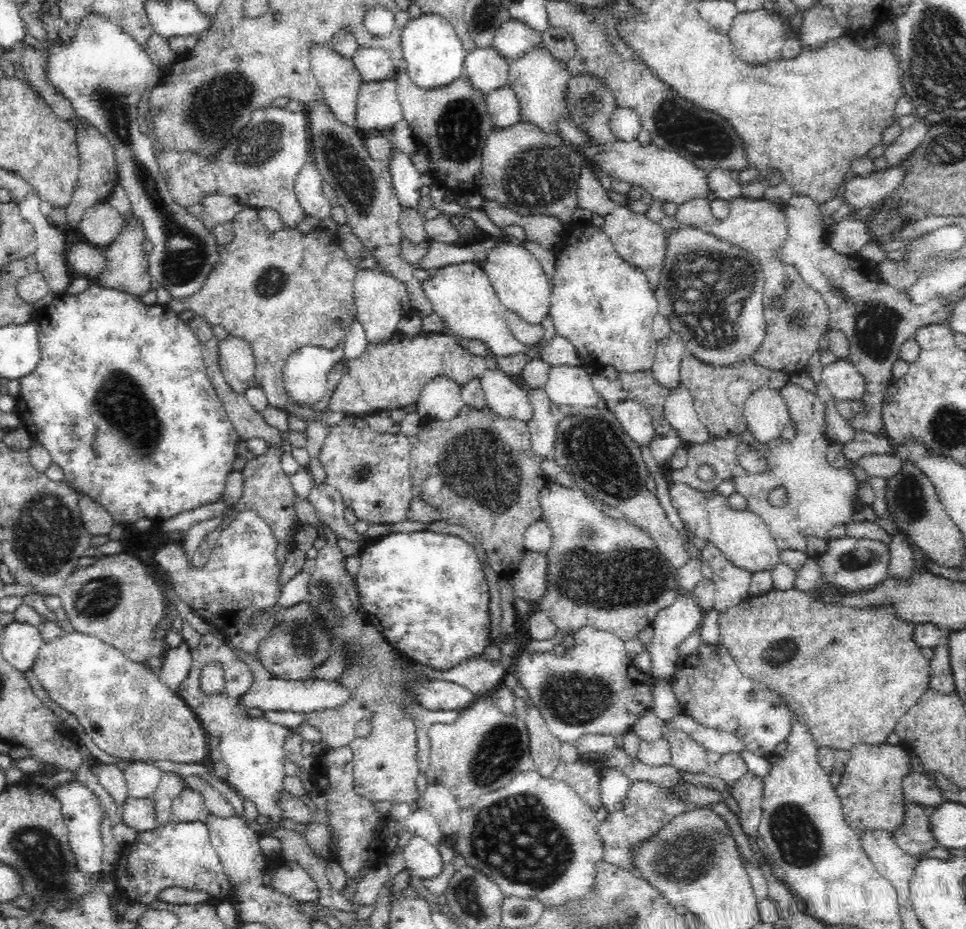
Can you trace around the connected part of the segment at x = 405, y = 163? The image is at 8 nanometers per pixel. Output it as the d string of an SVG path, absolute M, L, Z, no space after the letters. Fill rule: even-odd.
M396 144L392 146L392 154L390 154L390 178L392 178L392 186L394 186L394 192L400 200L400 206L402 208L416 208L418 206L418 200L422 196L422 192L428 192L432 202L434 202L434 208L438 208L440 212L444 212L448 218L450 216L470 216L472 220L476 220L476 224L486 232L490 234L492 238L508 238L510 234L506 230L502 230L500 226L496 226L490 216L482 210L476 210L476 208L462 208L458 206L456 202L446 202L444 200L444 192L446 188L442 188L438 182L434 182L428 190L422 186L420 182L420 172L414 168L414 162L412 162L412 156L404 154Z

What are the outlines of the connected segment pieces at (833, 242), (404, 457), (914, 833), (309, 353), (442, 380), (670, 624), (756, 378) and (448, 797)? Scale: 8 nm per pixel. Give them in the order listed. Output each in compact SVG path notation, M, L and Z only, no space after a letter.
M844 218L840 224L830 226L830 248L838 254L852 256L854 252L858 252L862 246L870 242L874 242L874 236L866 220L858 222L858 220Z
M346 418L340 426L334 426L322 444L318 454L320 462L326 468L326 484L332 486L344 500L344 506L350 512L356 512L358 520L366 520L368 524L396 524L406 520L406 512L414 500L412 496L412 478L410 478L410 460L412 460L412 444L406 434L376 434L366 418Z
M906 804L904 822L898 826L892 836L896 846L908 854L908 856L926 856L926 852L938 848L940 844L932 836L932 824L930 824L928 808L922 804Z
M298 348L284 368L286 392L296 404L316 404L330 390L330 372L344 362L344 350Z
M436 376L434 380L430 380L424 386L420 400L416 402L420 418L440 422L454 420L456 416L460 416L464 406L466 402L462 398L462 386L446 376Z
M680 592L676 596L676 600L664 608L662 612L658 612L656 620L654 620L654 626L652 626L652 642L648 644L648 652L652 656L652 676L654 678L664 678L664 680L672 680L676 670L680 668L682 664L682 656L678 654L678 648L694 634L694 630L700 628L702 620L704 620L704 610L696 604L696 598L692 598L690 594L686 592Z
M688 354L684 356L680 368L680 382L690 392L694 410L698 412L700 422L710 430L710 438L728 438L748 434L744 406L756 390L782 390L794 382L794 376L778 370L766 370L762 366L756 366L756 362L740 362L738 366L714 368L698 362Z
M430 782L424 790L422 802L426 804L428 812L440 824L440 832L444 836L452 836L452 834L460 832L460 826L462 826L460 814L464 808L460 808L452 790L448 790L446 786L440 786L436 782Z

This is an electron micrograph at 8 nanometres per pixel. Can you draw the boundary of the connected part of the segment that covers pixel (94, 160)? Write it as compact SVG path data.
M20 44L24 48L24 74L28 74L30 82L42 92L46 104L50 104L50 108L62 118L62 120L68 120L70 124L78 126L78 148L80 148L80 174L78 174L78 182L76 182L76 190L72 194L72 200L70 204L66 206L66 216L68 216L68 224L72 226L78 226L82 222L82 216L84 212L96 204L96 202L106 202L114 188L118 186L120 178L118 178L118 158L116 158L116 148L110 144L110 140L100 134L96 128L92 128L90 124L86 124L84 120L78 120L76 112L72 110L70 102L66 98L62 98L56 88L46 80L46 72L42 70L42 64L46 60L46 54L44 52L38 52L32 48L32 44Z

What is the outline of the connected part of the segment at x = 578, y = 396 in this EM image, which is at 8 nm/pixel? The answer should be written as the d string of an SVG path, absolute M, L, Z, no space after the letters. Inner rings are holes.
M554 366L546 384L546 398L554 406L568 406L570 410L588 410L602 400L592 384L588 366Z

